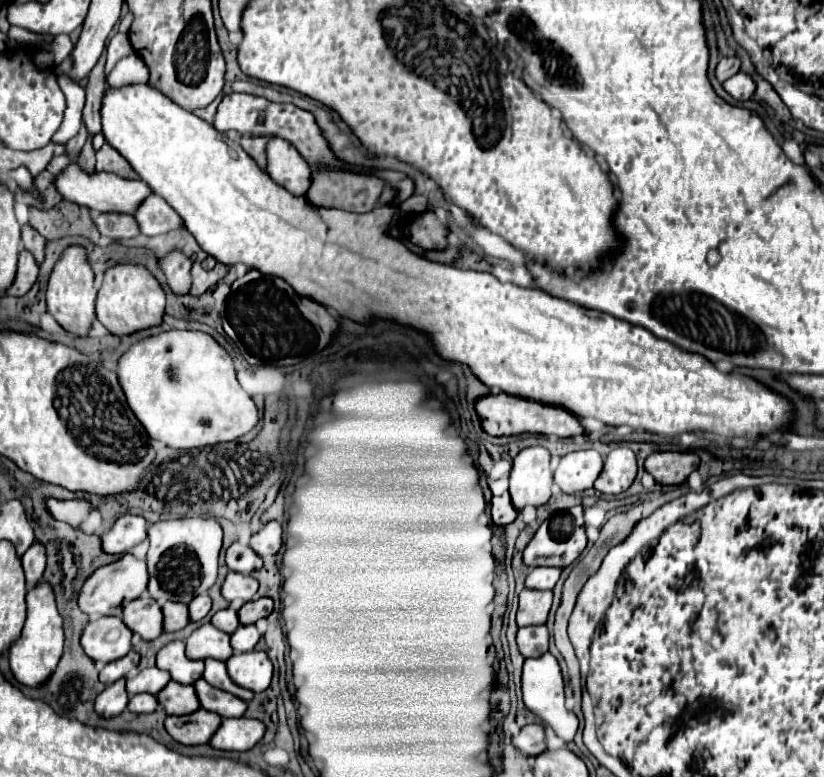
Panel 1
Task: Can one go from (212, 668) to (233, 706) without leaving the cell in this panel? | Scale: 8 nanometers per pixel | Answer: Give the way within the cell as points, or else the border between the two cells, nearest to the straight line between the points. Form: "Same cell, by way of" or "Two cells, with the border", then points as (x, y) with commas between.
Two cells, with the border (202, 678), (205, 678), (205, 681), (213, 685), (213, 687), (223, 689), (223, 691), (232, 693), (234, 696), (248, 702)

